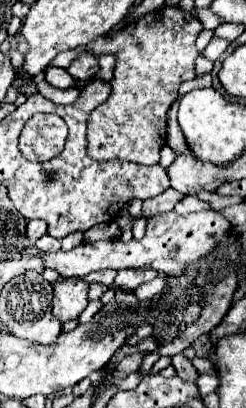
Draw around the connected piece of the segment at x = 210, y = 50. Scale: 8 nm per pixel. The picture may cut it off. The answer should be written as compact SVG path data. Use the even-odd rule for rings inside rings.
M213 38L209 44L207 44L207 48L203 50L203 54L211 60L211 62L215 62L217 58L221 58L223 54L225 54L225 50L229 48L229 42L227 40L223 40L223 38Z

